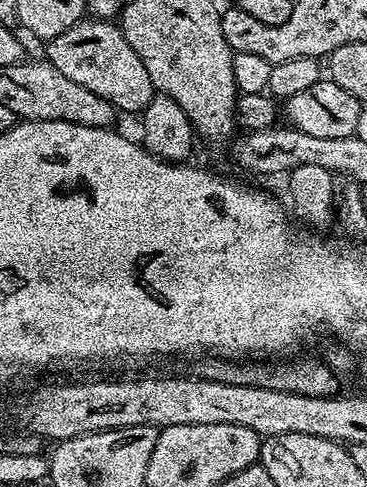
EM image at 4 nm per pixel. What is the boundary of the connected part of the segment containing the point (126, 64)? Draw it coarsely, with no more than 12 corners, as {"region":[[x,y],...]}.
{"region":[[110,19],[45,42],[72,83],[141,114],[155,95],[140,55]]}

